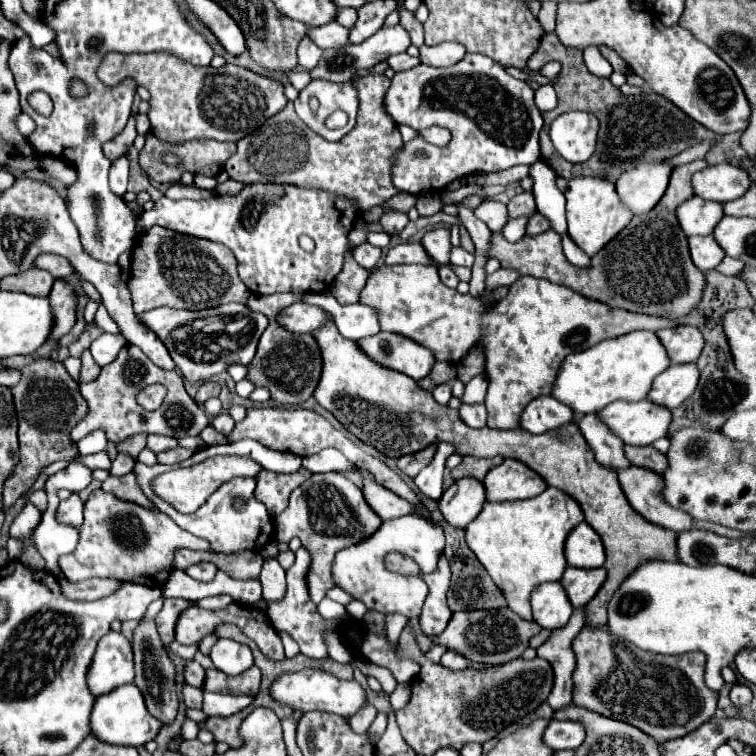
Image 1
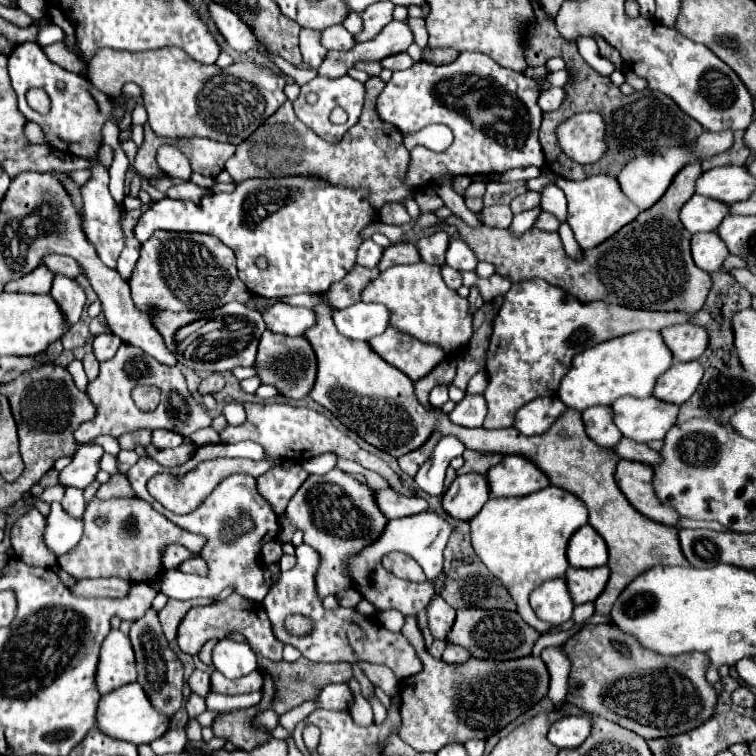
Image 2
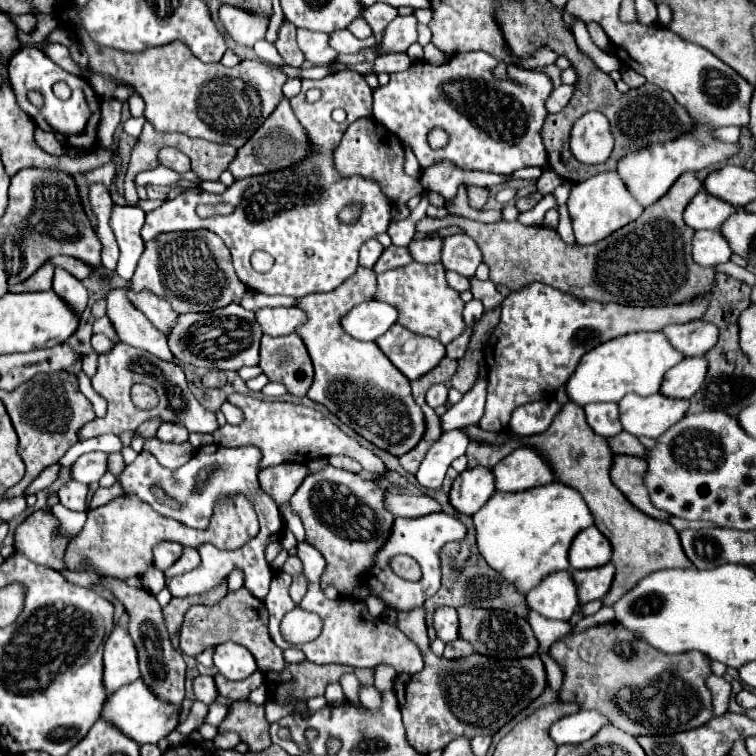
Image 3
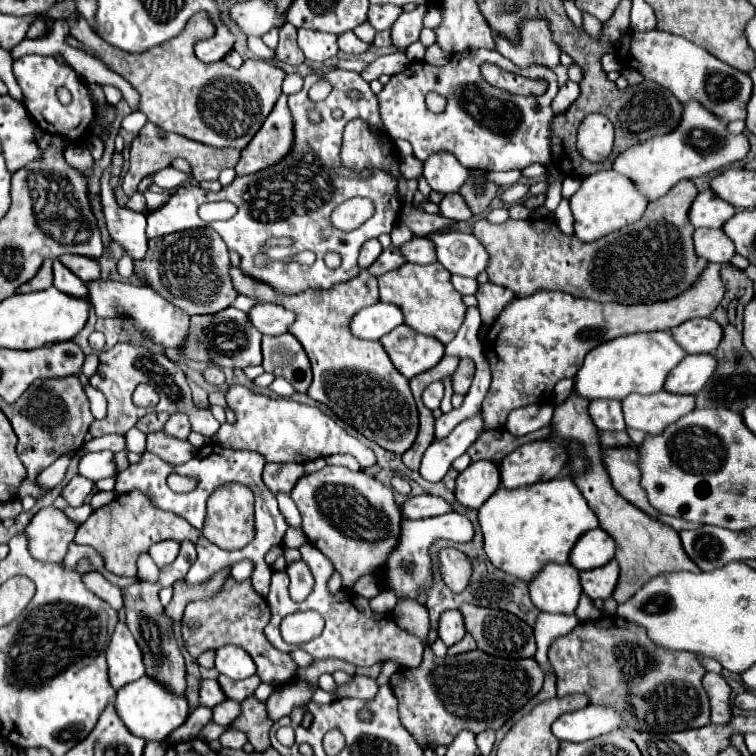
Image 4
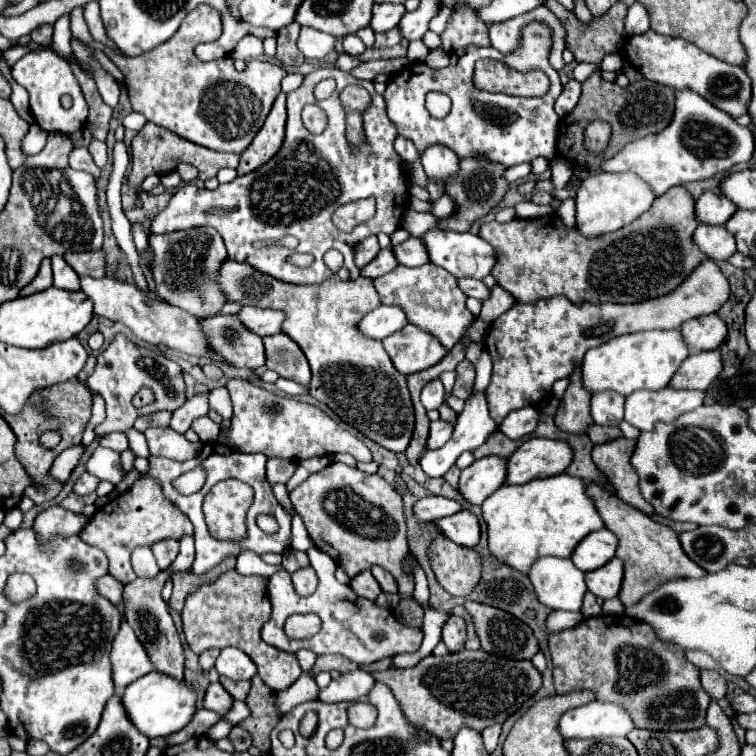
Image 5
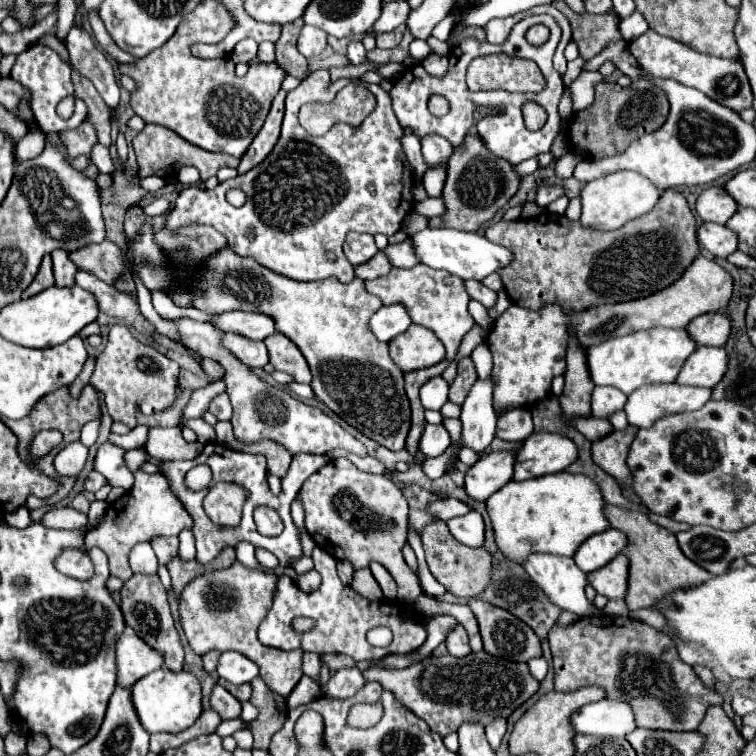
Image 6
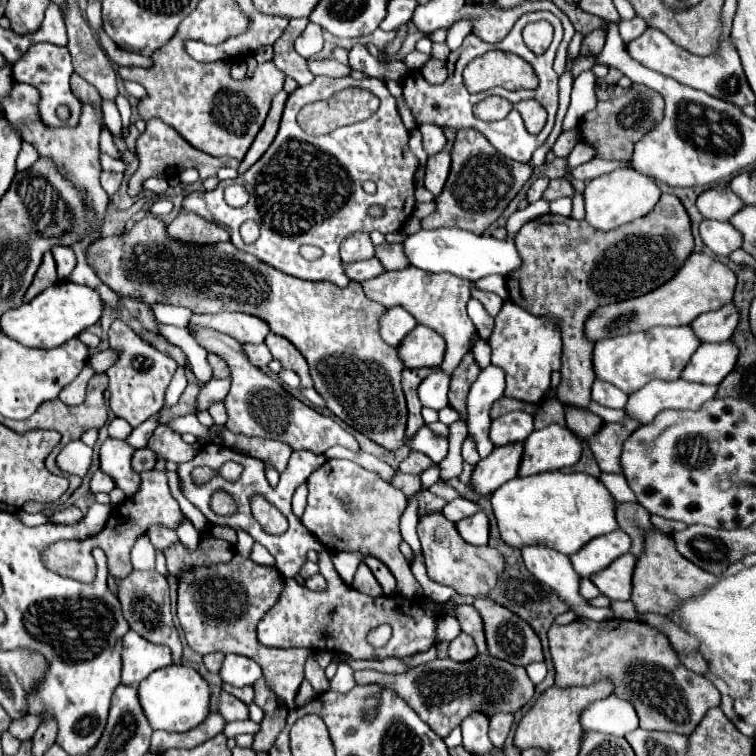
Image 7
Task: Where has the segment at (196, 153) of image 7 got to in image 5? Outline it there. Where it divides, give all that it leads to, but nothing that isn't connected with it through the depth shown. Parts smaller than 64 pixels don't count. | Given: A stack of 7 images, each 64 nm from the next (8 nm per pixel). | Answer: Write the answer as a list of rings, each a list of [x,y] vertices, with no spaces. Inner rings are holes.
[[[146,122],[144,128],[132,140],[132,172],[128,176],[128,186],[136,190],[148,174],[170,172],[180,162],[188,162],[188,164],[196,166],[198,168],[198,178],[204,182],[208,178],[214,178],[220,168],[236,168],[238,166],[238,154],[234,154],[234,152],[206,150],[204,146],[192,144],[192,142],[184,140],[182,136],[174,136],[166,128],[160,128],[156,124],[152,124],[152,122]]]

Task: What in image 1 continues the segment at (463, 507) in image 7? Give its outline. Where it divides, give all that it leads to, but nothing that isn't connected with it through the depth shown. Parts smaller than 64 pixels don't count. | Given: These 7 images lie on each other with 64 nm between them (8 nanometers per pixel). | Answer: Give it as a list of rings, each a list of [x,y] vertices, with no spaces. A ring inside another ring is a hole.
[[[366,478],[362,480],[362,492],[364,498],[368,502],[368,506],[382,518],[382,520],[390,520],[390,518],[400,518],[412,512],[410,504],[402,498],[398,498],[396,494],[392,494],[390,490],[382,488],[380,484],[376,484],[374,480]]]

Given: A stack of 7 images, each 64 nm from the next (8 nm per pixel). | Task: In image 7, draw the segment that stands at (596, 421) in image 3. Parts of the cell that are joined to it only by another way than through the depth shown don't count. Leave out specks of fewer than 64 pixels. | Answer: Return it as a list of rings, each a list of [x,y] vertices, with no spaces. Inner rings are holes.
[[[596,380],[592,386],[592,400],[606,408],[624,408],[628,396],[624,392],[620,392],[614,384],[604,384],[604,382]]]

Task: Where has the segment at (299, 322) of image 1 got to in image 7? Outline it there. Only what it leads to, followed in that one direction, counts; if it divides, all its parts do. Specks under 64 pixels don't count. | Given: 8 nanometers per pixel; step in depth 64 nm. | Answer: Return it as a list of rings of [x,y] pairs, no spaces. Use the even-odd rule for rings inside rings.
[[[220,312],[214,316],[208,314],[194,314],[190,320],[190,326],[206,326],[206,328],[214,328],[222,334],[232,336],[239,343],[260,344],[264,342],[264,338],[270,332],[270,326],[252,316],[252,314],[240,314],[240,312]]]

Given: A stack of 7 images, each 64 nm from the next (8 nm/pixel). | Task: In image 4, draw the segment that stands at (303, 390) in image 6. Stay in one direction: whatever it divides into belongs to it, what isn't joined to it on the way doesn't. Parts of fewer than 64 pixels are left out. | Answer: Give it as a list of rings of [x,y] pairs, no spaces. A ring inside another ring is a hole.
[[[276,378],[268,388],[270,388],[270,392],[274,392],[276,396],[284,396],[284,398],[288,398],[288,396],[294,394],[292,384],[288,384],[288,382],[282,380],[282,378]]]

